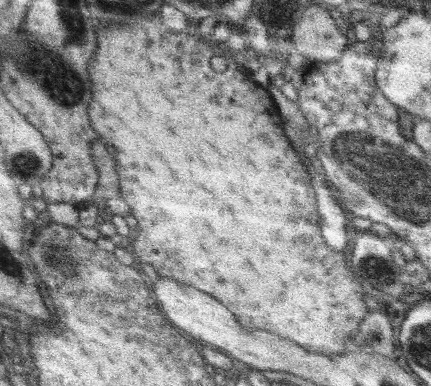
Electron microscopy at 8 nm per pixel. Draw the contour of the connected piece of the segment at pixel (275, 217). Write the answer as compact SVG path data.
M154 16L148 26L130 24L130 26L98 26L96 28L98 38L98 50L94 52L94 58L90 60L90 80L92 80L92 92L94 98L90 102L90 124L97 132L99 140L105 144L112 142L116 148L116 171L119 176L120 196L128 203L131 215L136 218L137 235L134 238L134 250L138 260L144 264L150 264L160 274L168 276L176 282L194 286L202 292L212 294L218 298L242 324L246 330L270 330L280 334L282 338L298 342L302 348L310 352L326 352L326 356L342 354L348 351L344 342L350 339L350 334L360 328L358 322L368 314L368 308L362 298L362 286L354 282L354 274L344 264L344 254L330 250L322 236L320 236L320 216L316 212L317 198L315 190L310 182L309 174L302 168L302 164L296 158L294 147L290 146L288 137L282 130L282 118L278 114L278 108L274 104L270 92L255 81L250 84L242 84L244 78L236 76L236 66L228 56L228 70L232 66L230 76L226 72L214 72L210 68L210 58L216 54L224 54L218 46L212 46L206 42L198 42L188 32L170 32L158 16Z

